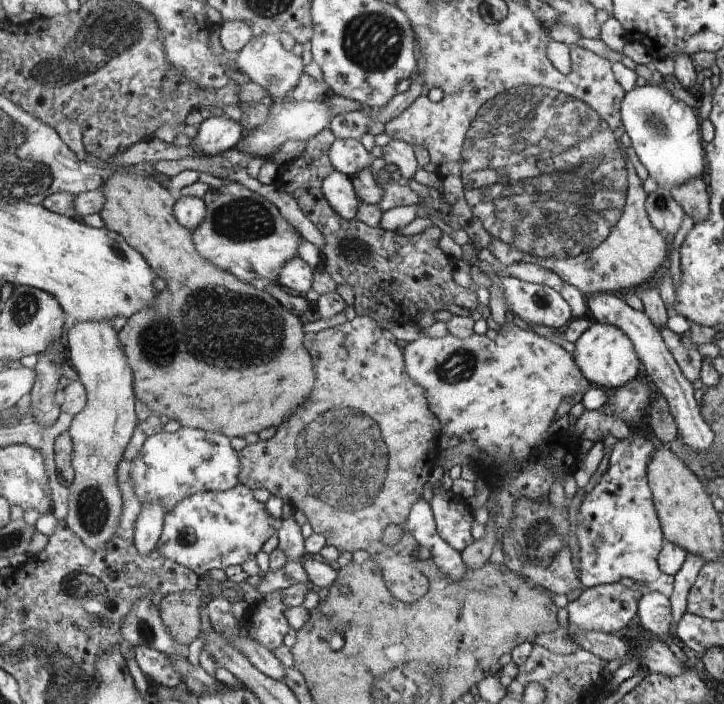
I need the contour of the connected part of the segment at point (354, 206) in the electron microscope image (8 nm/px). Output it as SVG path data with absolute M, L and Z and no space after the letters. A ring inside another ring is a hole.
M340 171L331 172L325 178L322 189L331 207L347 220L356 219L361 204L360 199L355 194L351 179Z

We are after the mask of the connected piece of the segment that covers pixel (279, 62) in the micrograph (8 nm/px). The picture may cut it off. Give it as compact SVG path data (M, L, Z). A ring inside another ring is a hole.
M255 34L249 45L238 54L237 68L241 75L260 85L270 95L272 101L286 100L299 85L305 73L303 58L285 50L275 34Z

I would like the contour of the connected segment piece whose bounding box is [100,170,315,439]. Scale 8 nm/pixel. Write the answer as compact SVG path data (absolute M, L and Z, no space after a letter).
M119 170L113 172L101 188L107 196L100 213L106 228L121 234L133 249L145 256L153 272L168 282L168 288L157 294L155 302L129 318L128 324L120 332L121 343L134 373L136 397L157 415L173 418L182 426L227 435L229 439L247 434L257 435L266 428L281 427L311 396L315 386L314 365L309 350L303 344L303 317L289 312L267 291L256 290L204 258L196 248L193 231L176 220L174 210L179 197L152 176L144 174L140 177L131 170Z

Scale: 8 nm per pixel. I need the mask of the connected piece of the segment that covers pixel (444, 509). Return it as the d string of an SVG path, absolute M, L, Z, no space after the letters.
M437 483L434 495L429 501L435 516L437 532L452 548L463 552L473 544L471 528L475 524L471 508L459 495L453 494Z

